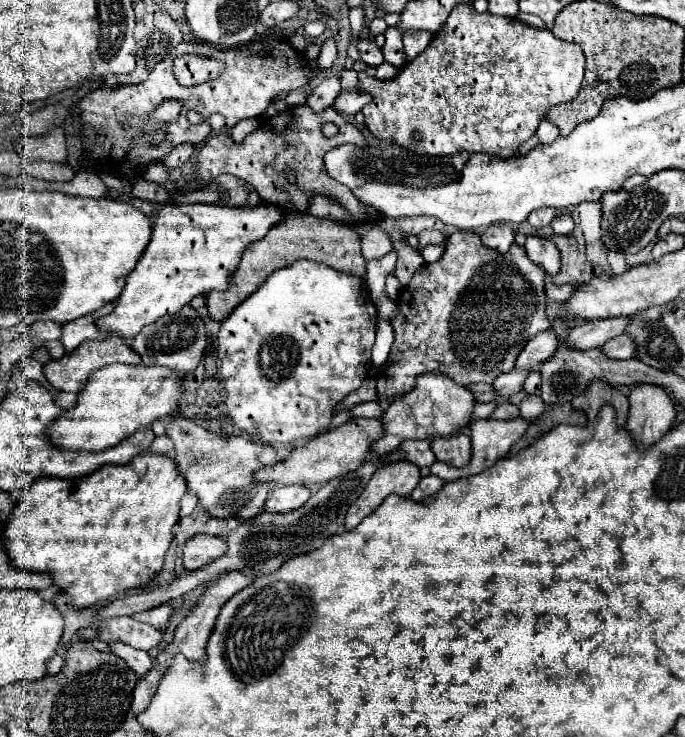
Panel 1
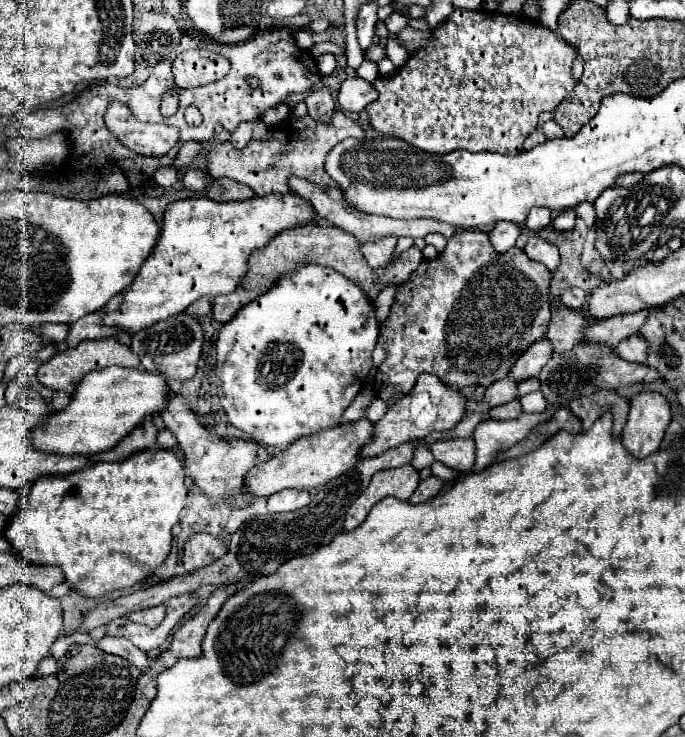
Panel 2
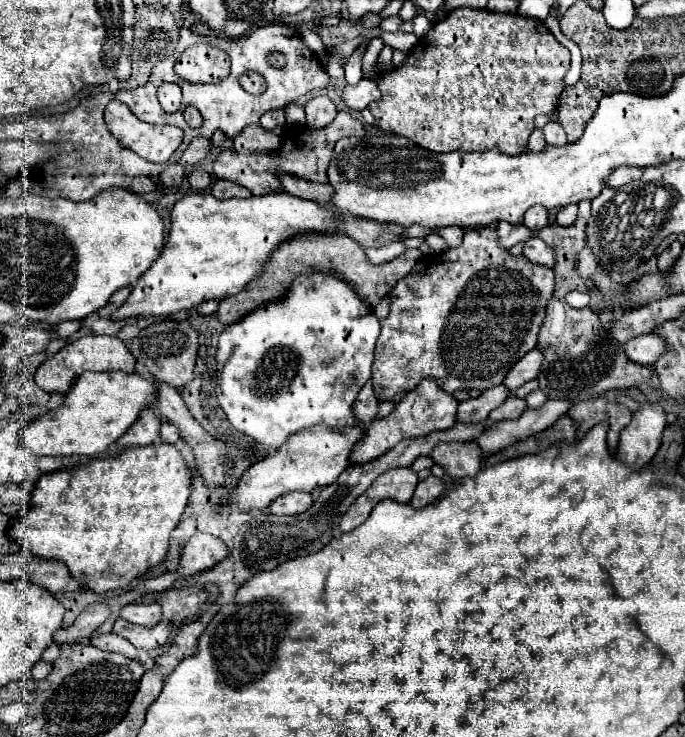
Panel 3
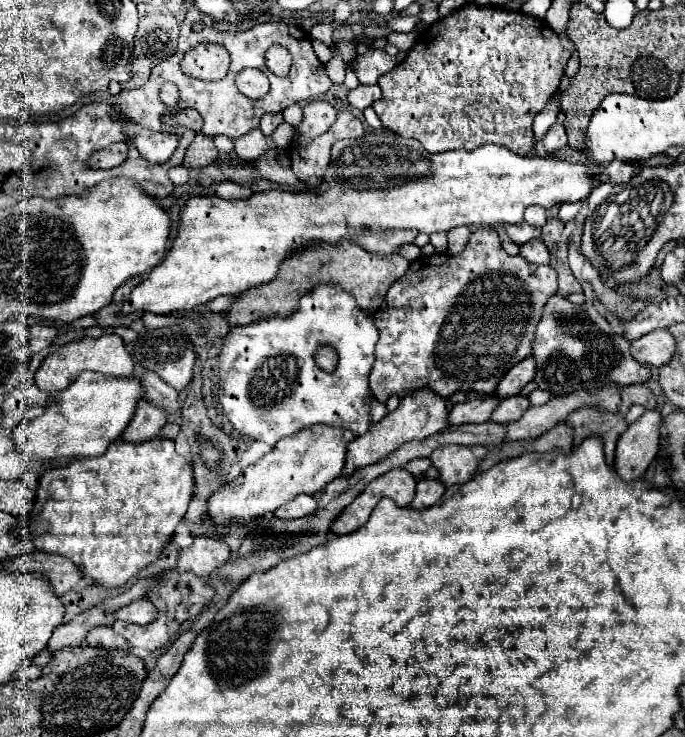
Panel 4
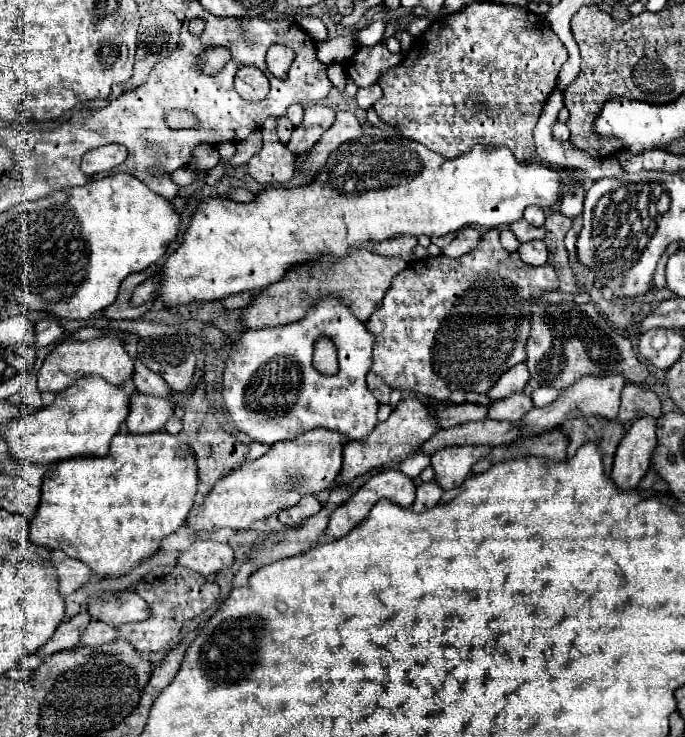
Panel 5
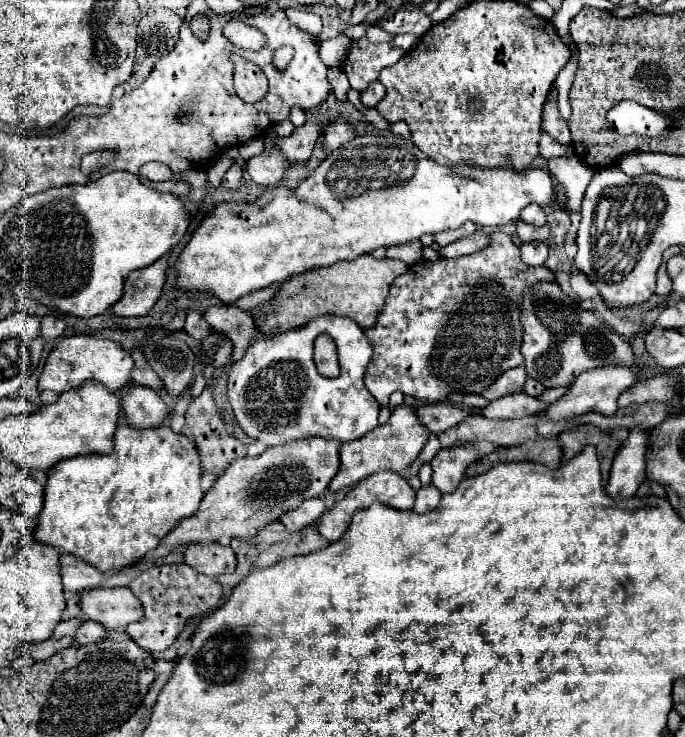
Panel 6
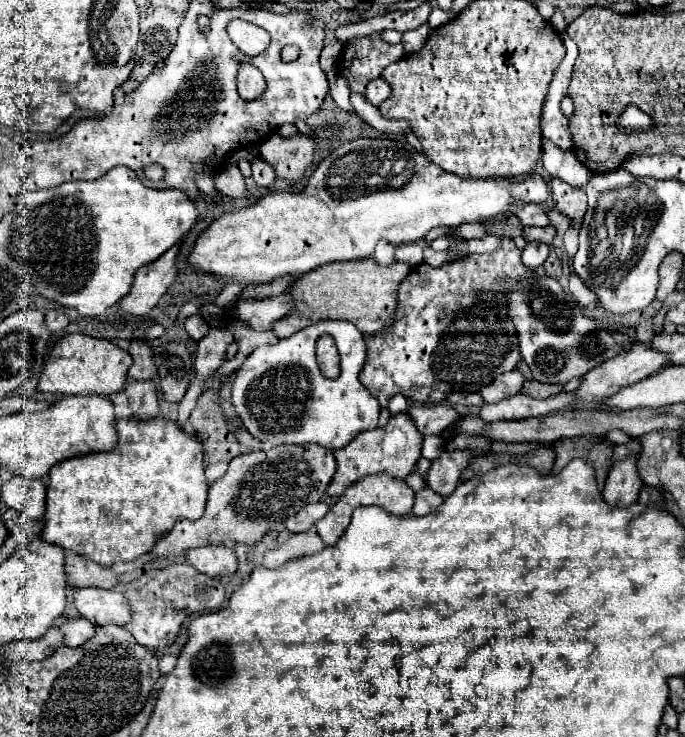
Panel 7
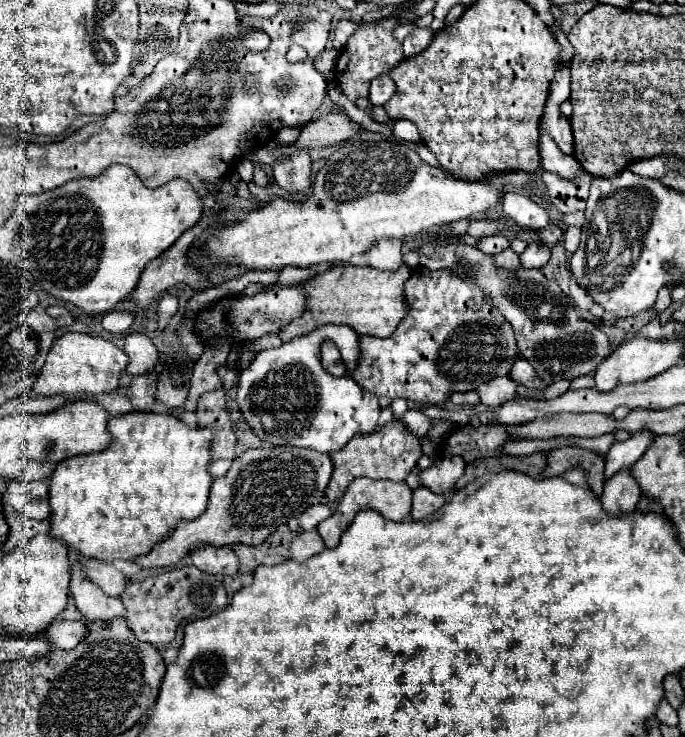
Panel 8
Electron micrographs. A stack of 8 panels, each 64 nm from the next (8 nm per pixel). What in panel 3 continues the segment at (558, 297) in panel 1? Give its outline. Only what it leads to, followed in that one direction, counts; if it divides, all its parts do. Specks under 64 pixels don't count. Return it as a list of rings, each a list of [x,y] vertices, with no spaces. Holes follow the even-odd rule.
[[[578,290],[568,292],[564,300],[566,300],[570,306],[574,306],[574,308],[584,308],[584,306],[588,306],[588,304],[590,304],[590,296],[588,296],[588,294],[584,294],[584,292],[578,292]]]

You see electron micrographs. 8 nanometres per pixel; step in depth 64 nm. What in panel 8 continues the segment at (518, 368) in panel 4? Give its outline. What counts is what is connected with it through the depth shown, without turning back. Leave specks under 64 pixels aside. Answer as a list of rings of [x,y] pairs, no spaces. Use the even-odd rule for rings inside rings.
[[[500,376],[500,378],[494,378],[492,382],[486,382],[484,386],[478,388],[478,394],[480,394],[480,400],[484,406],[490,406],[490,408],[496,408],[512,398],[516,398],[516,382],[512,382],[512,378],[508,376]]]

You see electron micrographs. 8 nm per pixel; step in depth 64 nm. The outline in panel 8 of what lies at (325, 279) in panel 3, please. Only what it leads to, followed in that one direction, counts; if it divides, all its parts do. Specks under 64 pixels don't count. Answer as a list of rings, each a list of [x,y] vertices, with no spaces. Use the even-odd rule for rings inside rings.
[[[322,326],[308,336],[284,342],[280,348],[268,348],[256,354],[248,368],[240,370],[236,402],[256,436],[274,446],[312,448],[326,454],[340,450],[354,434],[376,430],[380,416],[378,398],[356,386],[352,370],[360,358],[360,336],[350,326]],[[330,338],[344,356],[346,376],[334,378],[320,364],[320,344]]]

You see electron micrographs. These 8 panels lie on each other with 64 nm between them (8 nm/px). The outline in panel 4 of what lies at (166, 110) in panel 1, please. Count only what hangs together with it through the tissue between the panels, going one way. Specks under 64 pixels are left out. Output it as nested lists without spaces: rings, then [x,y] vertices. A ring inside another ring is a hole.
[[[166,82],[160,91],[160,98],[168,108],[176,108],[176,100],[178,100],[179,92],[176,86],[170,82]]]

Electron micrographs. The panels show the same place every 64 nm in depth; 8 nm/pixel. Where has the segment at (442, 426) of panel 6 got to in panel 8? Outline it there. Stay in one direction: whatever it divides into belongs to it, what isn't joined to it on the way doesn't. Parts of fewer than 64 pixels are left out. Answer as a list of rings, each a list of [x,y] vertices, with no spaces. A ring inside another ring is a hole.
[[[408,410],[404,416],[402,416],[402,422],[410,428],[410,432],[418,438],[426,436],[432,428],[432,418],[428,418],[422,410]]]

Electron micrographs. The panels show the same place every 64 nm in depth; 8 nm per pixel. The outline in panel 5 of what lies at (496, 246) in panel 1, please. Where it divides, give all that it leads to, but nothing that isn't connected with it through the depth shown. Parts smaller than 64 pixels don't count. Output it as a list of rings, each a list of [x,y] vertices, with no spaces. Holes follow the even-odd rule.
[[[524,220],[514,222],[510,226],[510,230],[518,238],[518,242],[530,242],[530,240],[536,240],[536,238],[544,238],[544,234],[546,234],[544,228],[536,228],[536,226],[532,226],[532,224],[524,222]]]

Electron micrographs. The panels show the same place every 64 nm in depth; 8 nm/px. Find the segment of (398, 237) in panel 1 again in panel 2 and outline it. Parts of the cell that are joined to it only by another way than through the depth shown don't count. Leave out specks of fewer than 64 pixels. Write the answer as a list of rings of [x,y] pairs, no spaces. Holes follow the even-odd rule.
[[[312,220],[306,224],[298,224],[294,228],[282,230],[264,248],[252,252],[252,258],[248,258],[248,272],[242,278],[240,286],[232,294],[224,294],[224,296],[218,294],[214,298],[212,316],[222,324],[228,322],[240,310],[240,306],[244,306],[244,304],[252,302],[256,296],[264,294],[280,274],[294,270],[304,262],[330,266],[336,272],[340,272],[342,276],[354,280],[370,298],[376,298],[376,292],[380,292],[386,284],[404,284],[410,278],[410,274],[418,268],[418,264],[422,262],[422,252],[418,248],[410,248],[400,254],[400,258],[396,260],[394,266],[390,266],[386,270],[372,270],[368,266],[368,262],[362,258],[360,242],[356,240],[354,234],[348,234],[342,228],[336,228],[324,220]]]

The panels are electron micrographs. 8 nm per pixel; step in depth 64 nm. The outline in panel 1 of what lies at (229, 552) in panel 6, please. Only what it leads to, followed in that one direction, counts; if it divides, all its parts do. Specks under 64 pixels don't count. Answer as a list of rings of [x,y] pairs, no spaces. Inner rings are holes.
[[[196,534],[184,546],[184,568],[198,570],[222,554],[226,554],[226,542],[222,538]]]

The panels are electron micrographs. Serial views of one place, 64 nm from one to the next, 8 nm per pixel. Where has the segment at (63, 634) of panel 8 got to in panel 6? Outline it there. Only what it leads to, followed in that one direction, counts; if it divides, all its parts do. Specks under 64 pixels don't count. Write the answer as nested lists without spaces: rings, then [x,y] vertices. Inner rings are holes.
[[[86,620],[78,630],[76,630],[76,642],[80,646],[84,644],[96,644],[96,642],[102,642],[104,640],[104,634],[106,634],[106,628],[92,622],[92,620]]]

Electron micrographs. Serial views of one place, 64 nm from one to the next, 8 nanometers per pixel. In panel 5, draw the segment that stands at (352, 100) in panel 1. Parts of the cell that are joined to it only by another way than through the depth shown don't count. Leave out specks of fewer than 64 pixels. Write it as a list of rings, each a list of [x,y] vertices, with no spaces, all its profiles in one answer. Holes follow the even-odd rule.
[[[374,84],[372,88],[358,88],[358,94],[356,94],[356,104],[362,108],[362,110],[368,110],[372,108],[372,104],[382,96],[382,88],[378,84]]]

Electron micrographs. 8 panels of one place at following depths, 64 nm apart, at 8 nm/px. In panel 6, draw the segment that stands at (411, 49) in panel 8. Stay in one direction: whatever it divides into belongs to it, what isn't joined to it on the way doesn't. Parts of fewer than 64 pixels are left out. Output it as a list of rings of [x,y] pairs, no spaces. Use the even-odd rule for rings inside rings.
[[[402,34],[402,36],[394,36],[394,38],[392,38],[392,46],[398,46],[398,48],[402,48],[402,50],[412,48],[416,42],[418,42],[418,38],[412,36],[412,34]]]

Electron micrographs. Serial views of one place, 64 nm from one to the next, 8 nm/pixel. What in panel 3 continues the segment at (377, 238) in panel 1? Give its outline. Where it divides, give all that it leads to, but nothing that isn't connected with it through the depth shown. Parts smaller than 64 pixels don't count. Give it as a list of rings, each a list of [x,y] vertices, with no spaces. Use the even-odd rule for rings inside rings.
[[[394,240],[394,242],[388,242],[388,244],[380,246],[380,248],[366,248],[364,252],[366,252],[366,256],[368,256],[368,260],[372,264],[382,264],[382,262],[394,260],[396,256],[406,252],[406,248],[404,248],[404,244],[400,240]]]

